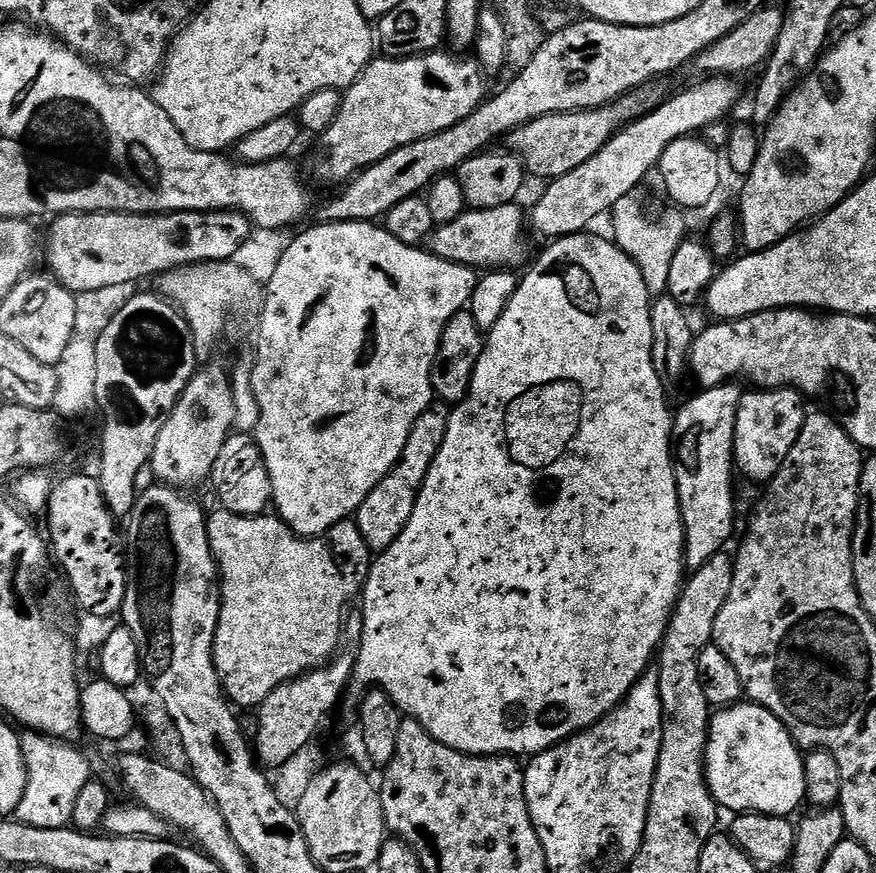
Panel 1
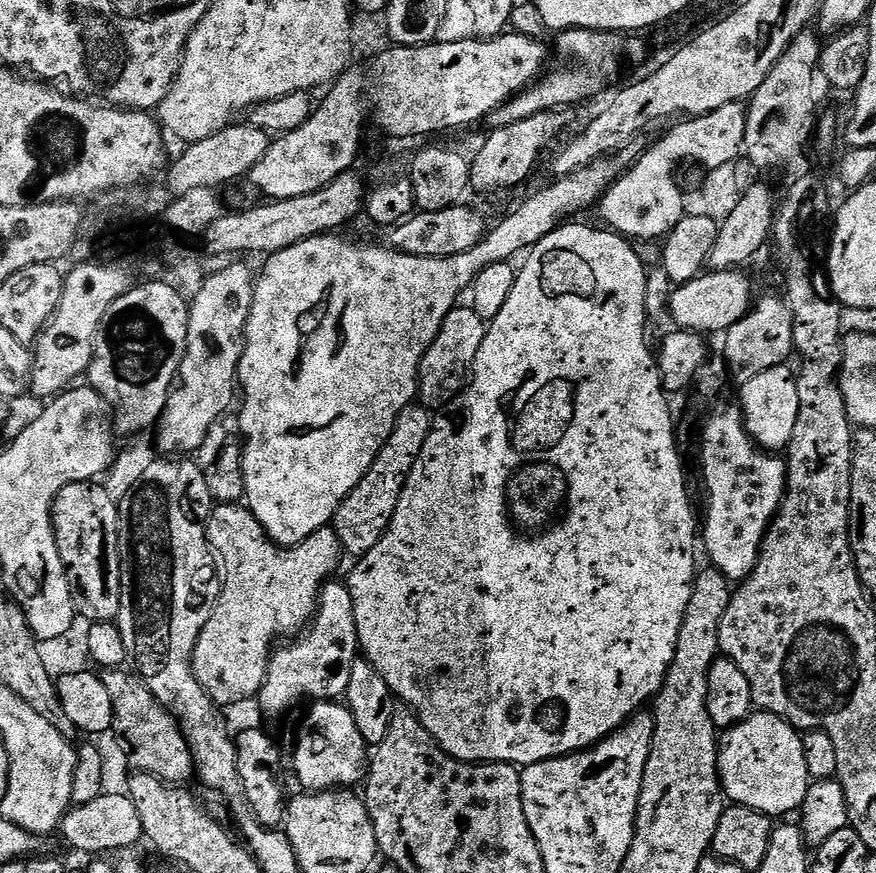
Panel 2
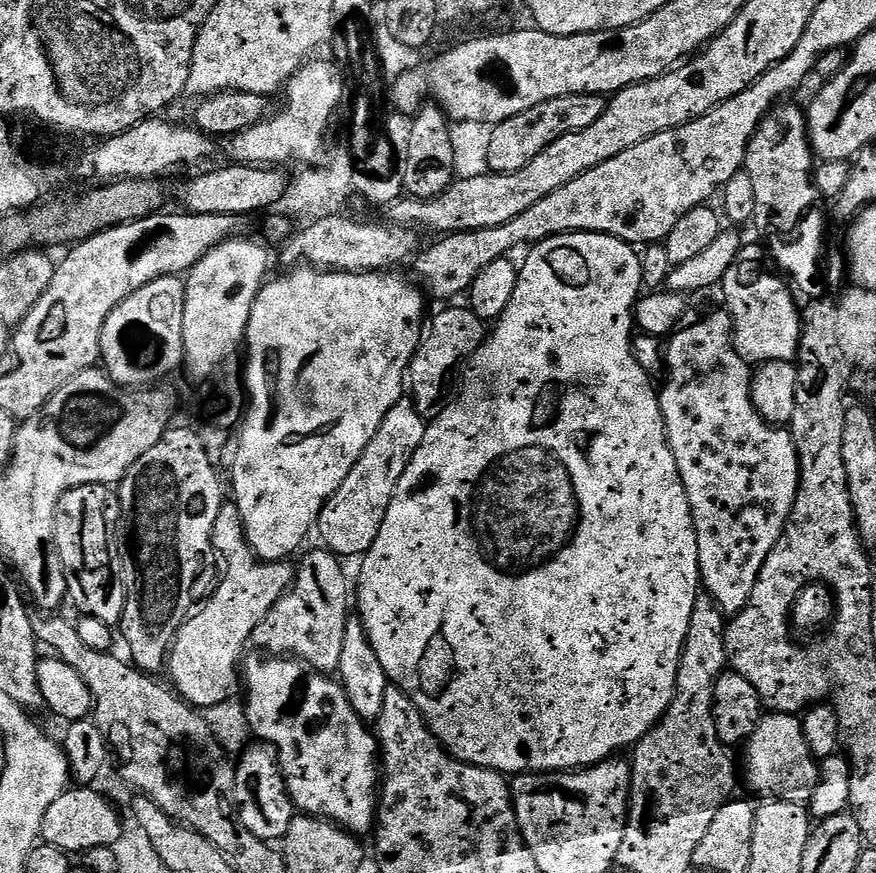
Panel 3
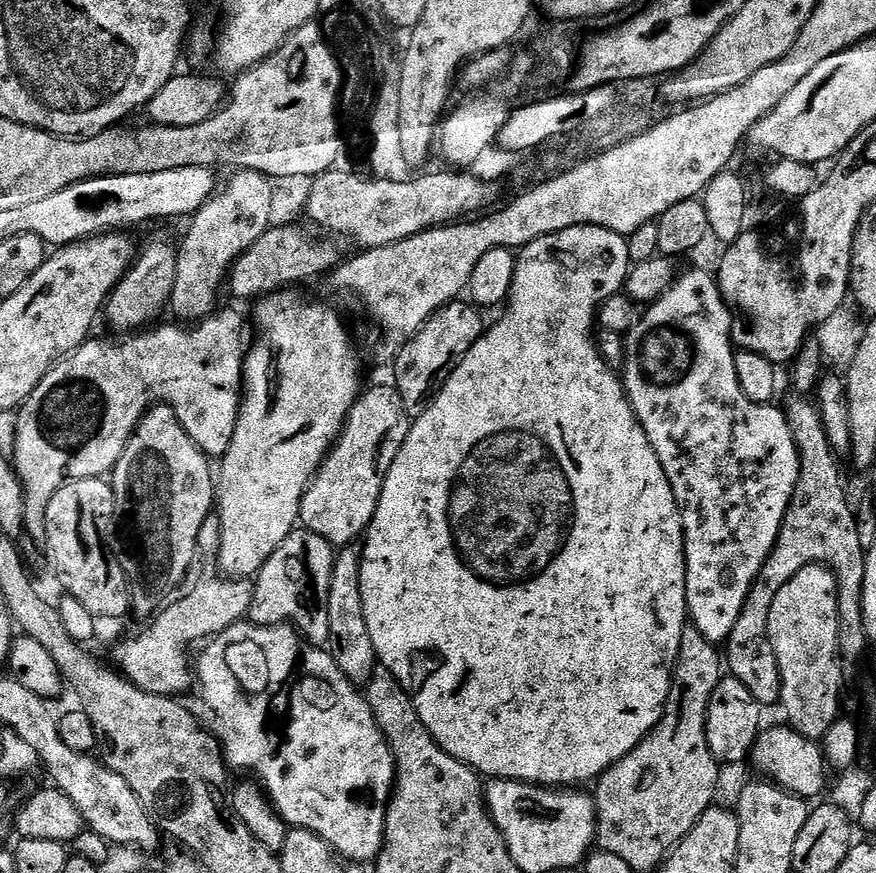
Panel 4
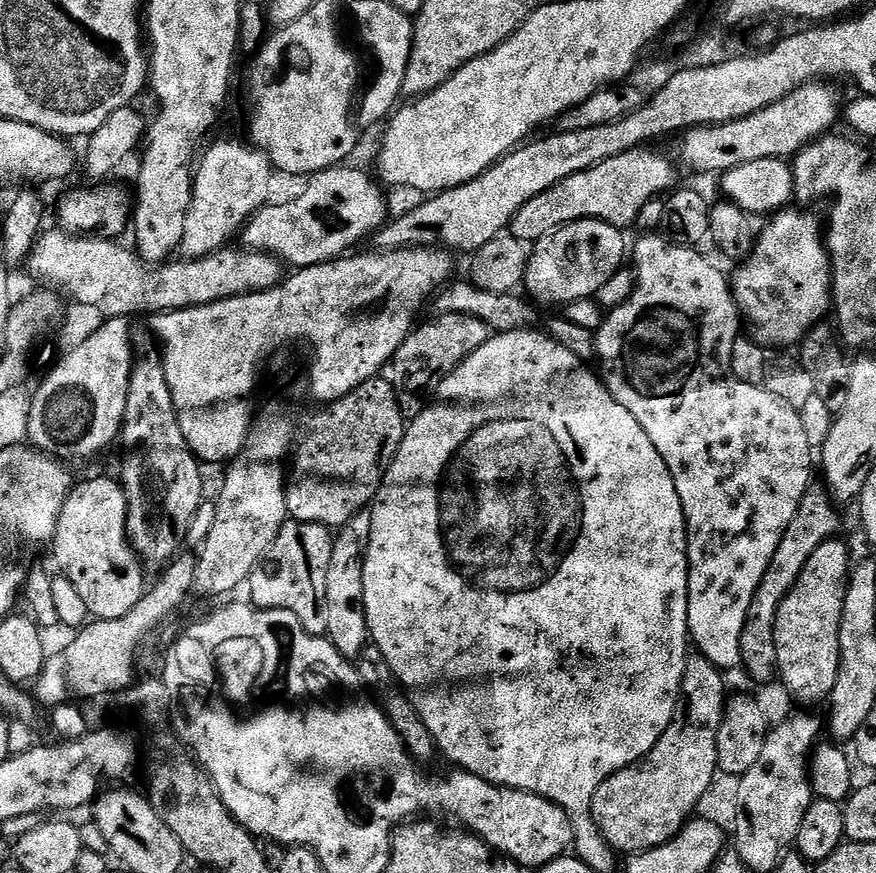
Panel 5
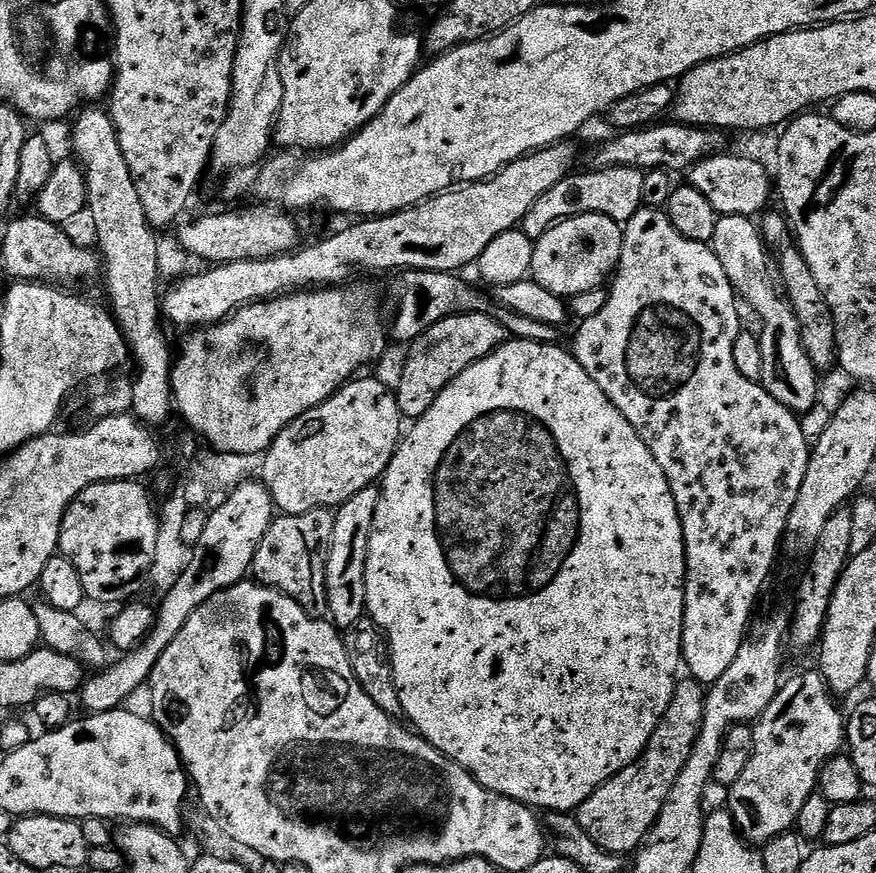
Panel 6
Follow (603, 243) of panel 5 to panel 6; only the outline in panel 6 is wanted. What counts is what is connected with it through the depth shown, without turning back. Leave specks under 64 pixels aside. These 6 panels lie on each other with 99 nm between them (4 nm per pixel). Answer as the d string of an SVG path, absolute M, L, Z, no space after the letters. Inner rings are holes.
M582 214L562 220L535 241L531 279L554 295L565 298L601 287L615 273L620 262L623 237L623 227L617 221L598 214Z

